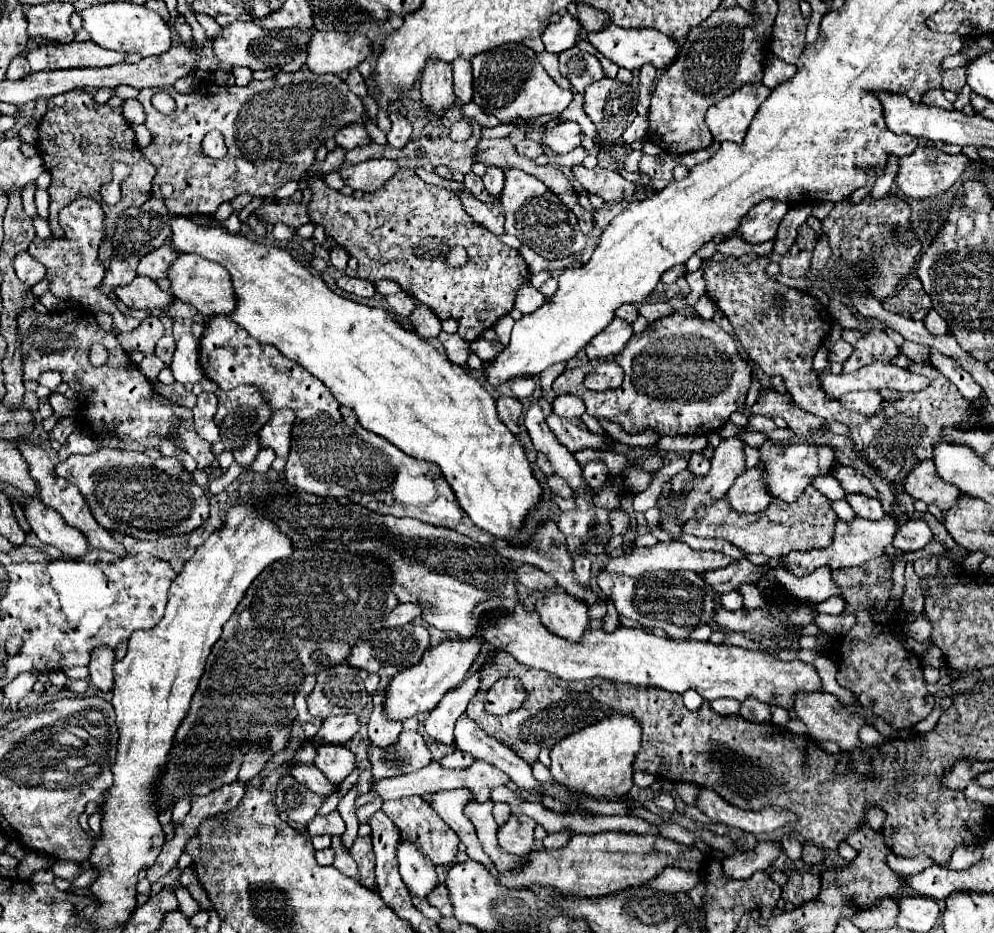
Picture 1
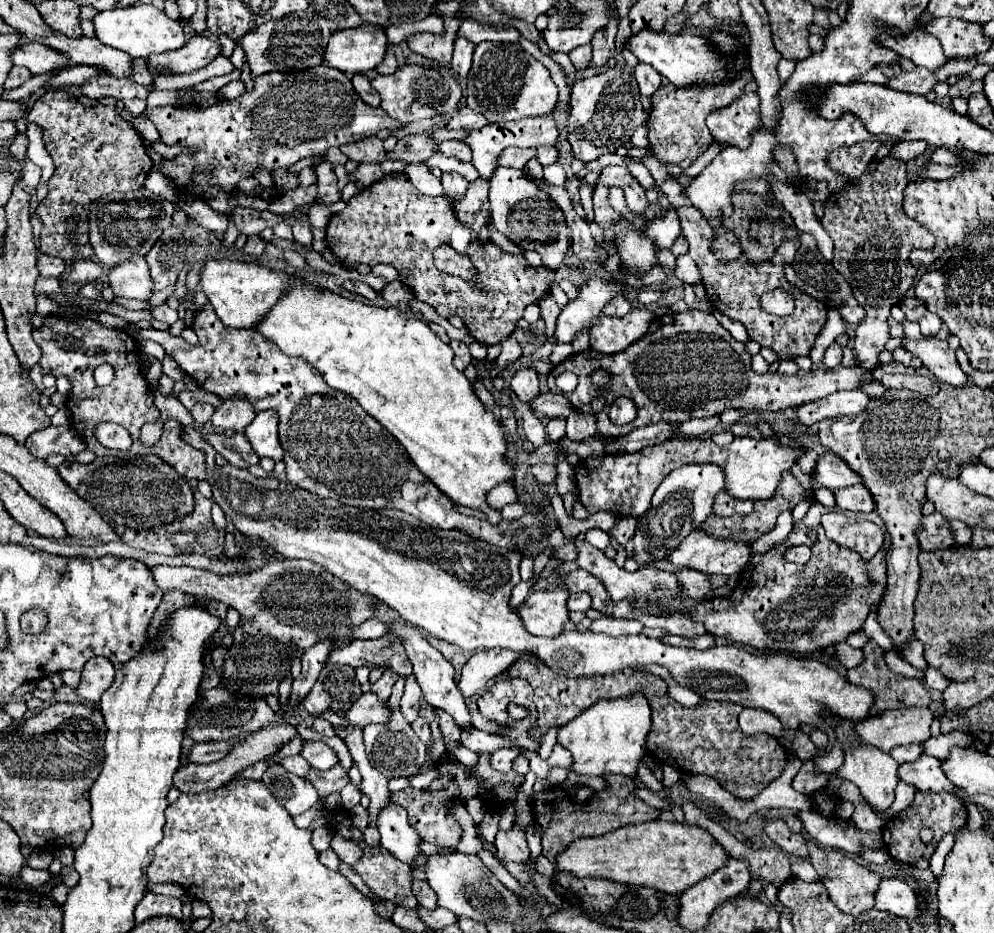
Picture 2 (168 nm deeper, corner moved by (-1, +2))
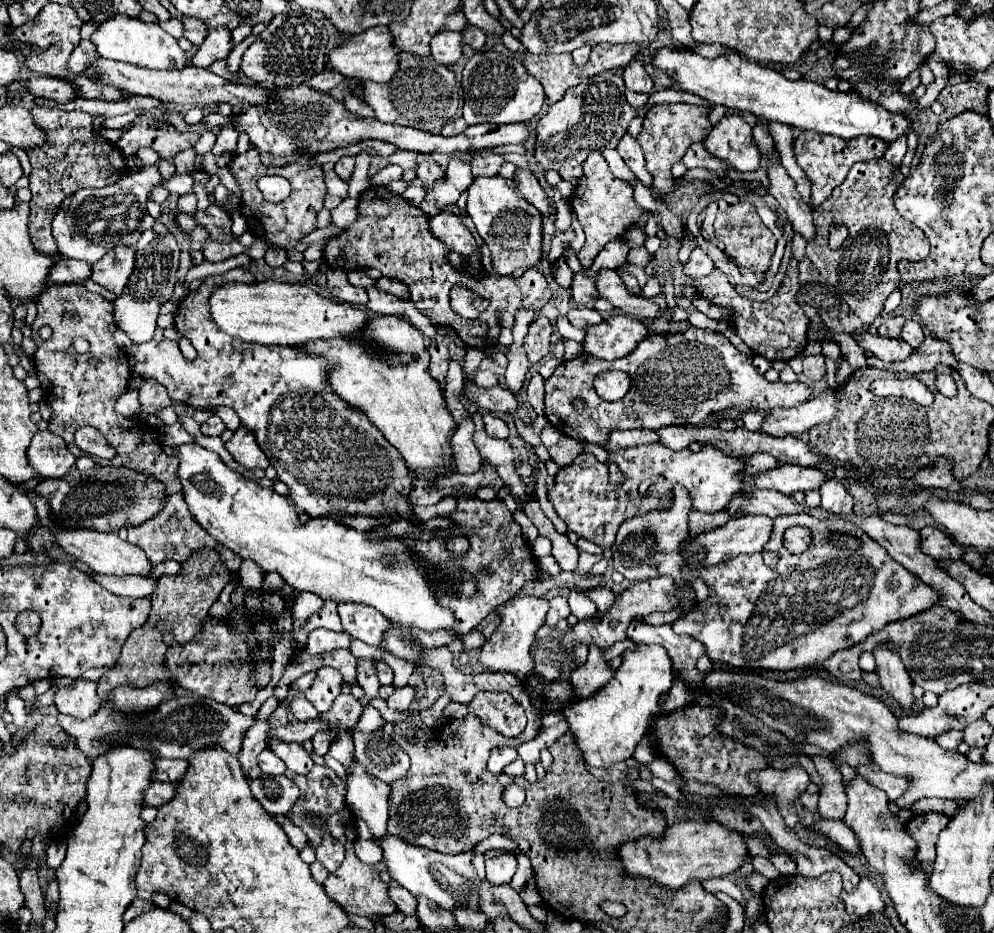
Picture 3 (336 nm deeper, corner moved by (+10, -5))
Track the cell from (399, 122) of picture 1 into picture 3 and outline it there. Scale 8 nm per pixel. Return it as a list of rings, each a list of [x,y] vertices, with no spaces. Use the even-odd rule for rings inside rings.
[[[401,54],[401,64],[395,72],[391,84],[365,84],[365,102],[375,110],[377,120],[391,122],[399,126],[411,126],[423,132],[439,134],[447,122],[451,122],[459,110],[459,94],[455,74],[437,64],[431,56],[415,56],[415,54]]]

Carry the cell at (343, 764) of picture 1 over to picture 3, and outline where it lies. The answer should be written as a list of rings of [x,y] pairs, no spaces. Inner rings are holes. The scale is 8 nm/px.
[[[271,738],[269,740],[269,750],[273,754],[277,754],[285,762],[285,766],[295,774],[305,774],[305,772],[309,772],[313,768],[313,760],[311,760],[311,756],[305,752],[305,748],[301,744]]]

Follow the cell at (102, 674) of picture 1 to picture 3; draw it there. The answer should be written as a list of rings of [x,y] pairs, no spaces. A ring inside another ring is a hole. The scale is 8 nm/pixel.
[[[77,680],[75,684],[57,690],[53,704],[61,714],[73,716],[77,720],[87,720],[101,708],[101,698],[97,696],[95,682]]]

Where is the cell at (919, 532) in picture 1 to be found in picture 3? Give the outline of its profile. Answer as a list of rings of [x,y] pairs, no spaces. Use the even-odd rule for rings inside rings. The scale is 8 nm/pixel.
[[[925,526],[921,530],[921,550],[935,560],[941,560],[941,558],[961,560],[963,558],[963,546],[957,546],[943,530],[935,526]]]

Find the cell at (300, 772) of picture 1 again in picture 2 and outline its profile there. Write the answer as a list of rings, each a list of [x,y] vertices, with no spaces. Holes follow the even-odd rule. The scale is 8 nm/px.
[[[294,755],[294,757],[288,757],[282,761],[282,767],[298,777],[306,777],[306,773],[310,771],[310,765],[308,761],[302,757],[302,755]]]

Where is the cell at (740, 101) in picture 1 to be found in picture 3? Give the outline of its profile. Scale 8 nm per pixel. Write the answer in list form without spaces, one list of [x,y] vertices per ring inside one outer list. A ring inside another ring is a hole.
[[[739,114],[721,118],[703,144],[713,156],[739,172],[755,172],[759,168],[761,152],[753,142],[751,126]]]

